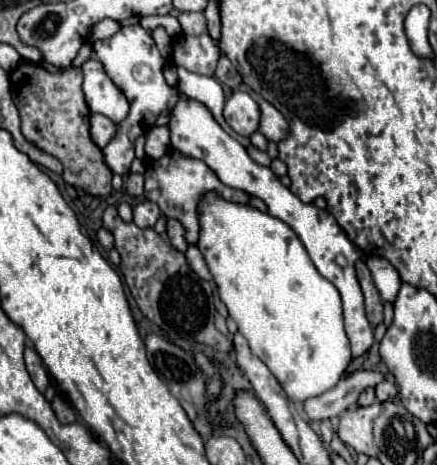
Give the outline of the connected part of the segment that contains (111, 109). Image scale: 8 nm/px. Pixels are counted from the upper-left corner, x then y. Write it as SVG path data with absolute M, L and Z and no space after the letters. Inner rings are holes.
M86 60L80 68L84 72L82 88L90 110L108 116L114 124L122 122L128 116L128 102L122 98L122 92L114 86L114 82L110 82L102 64L98 60Z

